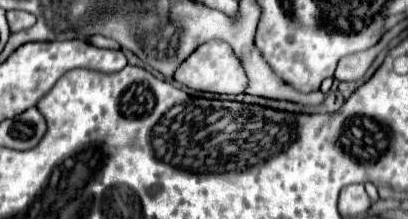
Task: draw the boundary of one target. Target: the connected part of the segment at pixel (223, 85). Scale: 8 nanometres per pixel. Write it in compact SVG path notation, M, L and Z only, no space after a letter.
M209 41L205 45L201 45L175 73L175 81L179 81L181 85L193 89L193 91L201 91L201 93L213 93L213 95L237 95L243 91L243 87L247 85L247 77L237 61L237 57L233 55L231 47L223 41Z

